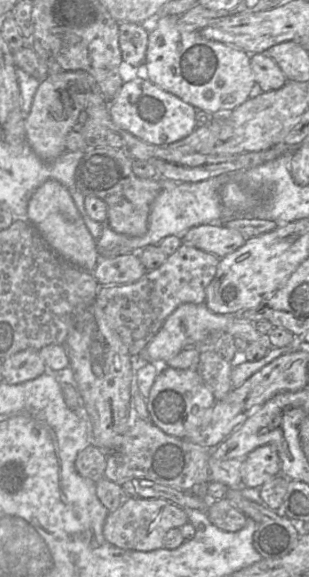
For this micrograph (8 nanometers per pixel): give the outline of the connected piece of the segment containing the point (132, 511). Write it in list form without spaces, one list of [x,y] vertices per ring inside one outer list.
[[[129,497],[118,509],[108,513],[103,536],[118,548],[149,552],[163,548],[164,536],[170,529],[180,528],[188,522],[185,510],[167,500]]]

